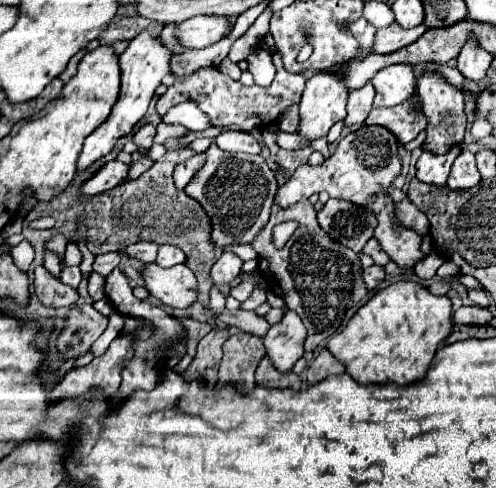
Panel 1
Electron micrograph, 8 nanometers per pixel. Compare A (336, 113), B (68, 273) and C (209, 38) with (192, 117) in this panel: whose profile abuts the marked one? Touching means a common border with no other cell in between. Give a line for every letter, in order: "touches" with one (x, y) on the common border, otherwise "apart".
A: apart
B: apart
C: apart

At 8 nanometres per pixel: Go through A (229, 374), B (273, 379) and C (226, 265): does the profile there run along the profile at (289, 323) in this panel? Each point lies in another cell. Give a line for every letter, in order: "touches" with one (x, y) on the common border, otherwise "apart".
A: touches (264, 345)
B: touches (276, 366)
C: apart

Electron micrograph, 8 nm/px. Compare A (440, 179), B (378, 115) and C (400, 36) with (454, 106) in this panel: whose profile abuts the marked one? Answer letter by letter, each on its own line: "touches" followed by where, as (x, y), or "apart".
A: touches (443, 153)
B: touches (424, 117)
C: apart

